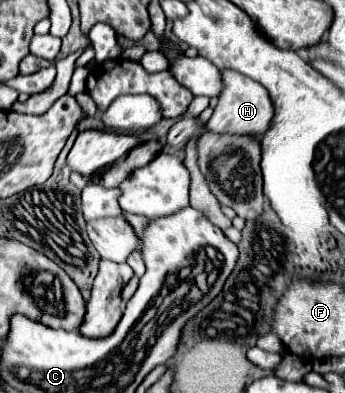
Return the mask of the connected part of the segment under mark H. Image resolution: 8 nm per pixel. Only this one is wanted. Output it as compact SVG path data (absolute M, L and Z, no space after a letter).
M221 71L221 79L223 79L223 93L219 97L219 103L213 111L211 121L207 123L207 127L215 133L235 133L235 135L247 135L247 137L255 137L257 141L263 139L263 133L267 133L267 129L271 127L275 109L273 103L269 99L267 89L263 89L263 85L259 85L257 81L239 75L237 71Z

